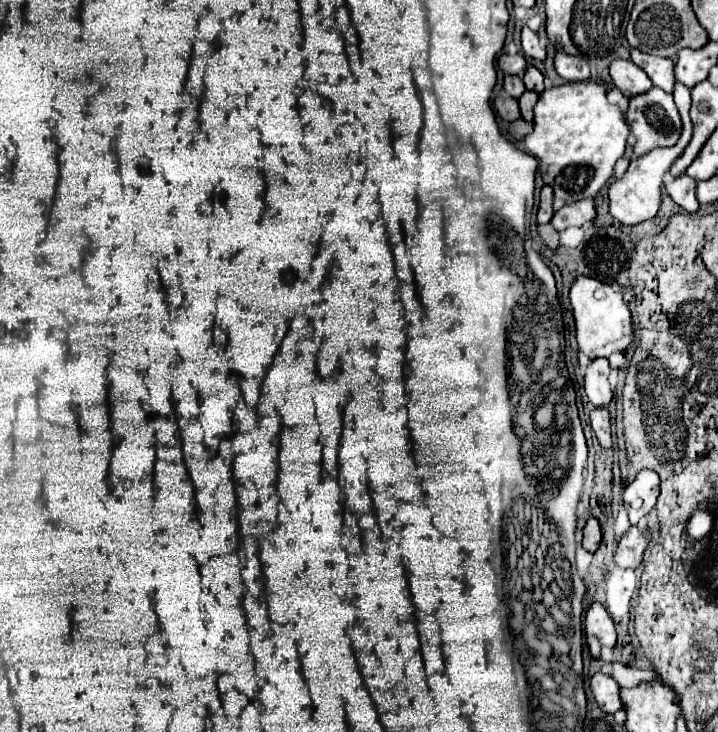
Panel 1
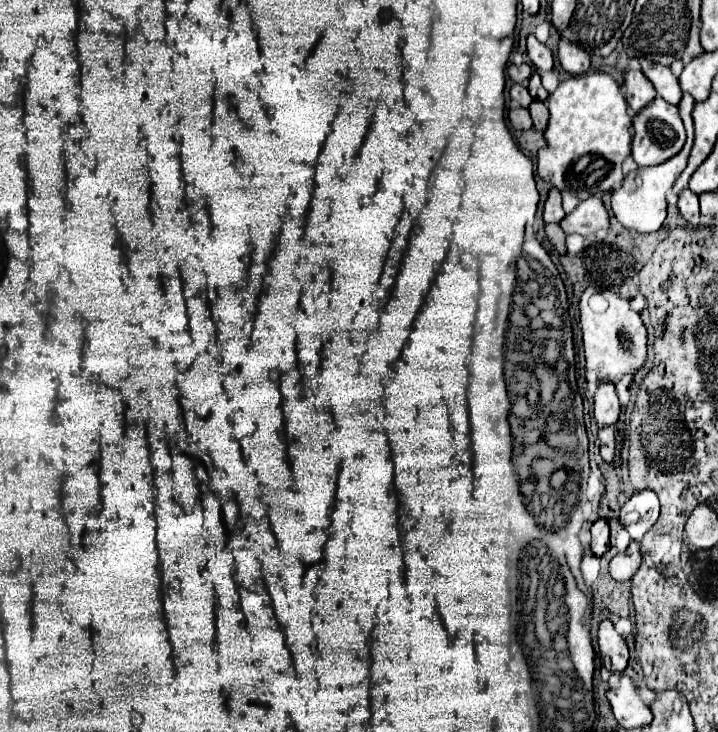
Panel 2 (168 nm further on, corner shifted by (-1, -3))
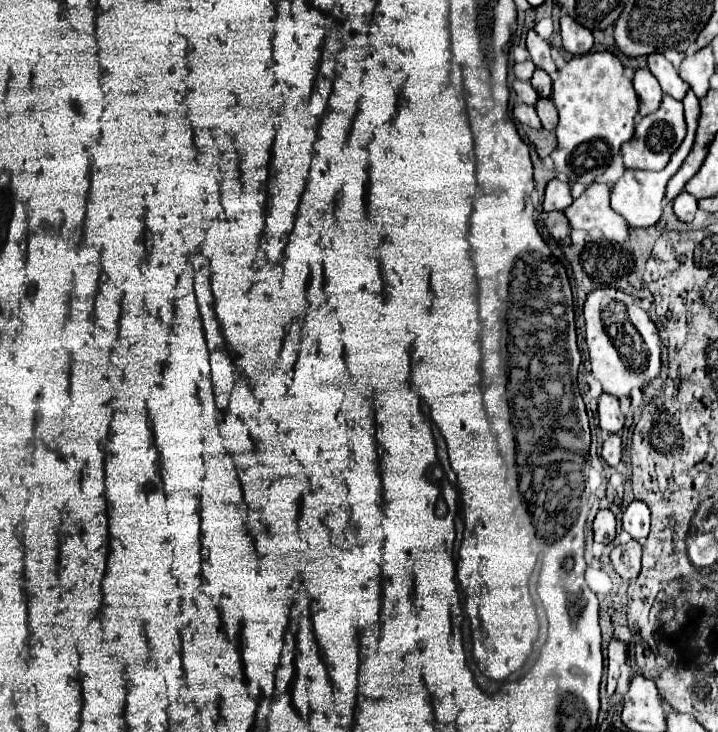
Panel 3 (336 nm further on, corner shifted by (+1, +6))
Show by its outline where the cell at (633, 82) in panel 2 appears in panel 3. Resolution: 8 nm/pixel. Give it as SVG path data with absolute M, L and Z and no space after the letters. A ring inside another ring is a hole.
M637 69L635 77L633 77L633 87L639 97L639 115L645 117L645 115L653 113L659 107L661 97L663 97L663 91L661 91L657 79L647 69Z

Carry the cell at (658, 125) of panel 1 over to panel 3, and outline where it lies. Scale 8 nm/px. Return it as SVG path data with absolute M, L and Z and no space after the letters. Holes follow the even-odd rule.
M669 95L663 97L661 107L653 113L649 113L647 117L643 117L637 125L635 125L635 133L633 137L621 145L621 153L623 153L623 161L625 167L631 169L651 169L651 171L659 171L665 167L665 163L669 161L669 157L677 151L677 147L681 145L685 137L685 117L683 117L683 103L669 99Z

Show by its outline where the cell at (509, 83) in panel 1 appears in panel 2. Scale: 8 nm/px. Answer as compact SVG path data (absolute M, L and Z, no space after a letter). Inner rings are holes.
M513 84L509 90L509 96L511 96L511 100L515 100L523 108L529 108L529 104L533 102L533 98L529 96L529 90L523 84Z

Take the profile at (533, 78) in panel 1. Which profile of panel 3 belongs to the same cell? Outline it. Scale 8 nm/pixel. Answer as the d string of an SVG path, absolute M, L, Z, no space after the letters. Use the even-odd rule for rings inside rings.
M537 69L533 73L531 85L539 93L539 97L551 97L551 77L543 69Z

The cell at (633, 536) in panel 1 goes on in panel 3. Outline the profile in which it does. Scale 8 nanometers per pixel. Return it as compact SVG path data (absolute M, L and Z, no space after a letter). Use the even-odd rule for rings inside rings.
M631 539L629 543L617 545L611 551L611 563L623 579L637 577L641 571L641 545L635 539Z

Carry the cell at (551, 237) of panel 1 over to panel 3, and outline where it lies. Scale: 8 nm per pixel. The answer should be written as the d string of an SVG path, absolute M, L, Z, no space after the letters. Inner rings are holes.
M551 211L551 213L547 213L545 227L547 227L547 231L551 233L551 237L557 243L561 243L561 245L569 245L571 243L571 239L569 239L571 227L569 227L569 221L563 215L563 211Z

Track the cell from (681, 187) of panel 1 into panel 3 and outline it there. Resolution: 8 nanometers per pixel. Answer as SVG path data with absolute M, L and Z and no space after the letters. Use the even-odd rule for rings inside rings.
M679 193L675 199L673 199L673 209L675 209L675 215L681 219L681 221L693 221L695 217L695 211L697 211L697 199L693 199L693 195L689 193Z

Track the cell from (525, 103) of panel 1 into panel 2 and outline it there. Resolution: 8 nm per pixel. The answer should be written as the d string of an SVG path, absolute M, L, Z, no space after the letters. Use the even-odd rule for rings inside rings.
M531 102L529 112L531 112L531 118L533 118L533 126L535 126L535 130L545 132L547 122L549 122L549 110L547 110L545 102Z

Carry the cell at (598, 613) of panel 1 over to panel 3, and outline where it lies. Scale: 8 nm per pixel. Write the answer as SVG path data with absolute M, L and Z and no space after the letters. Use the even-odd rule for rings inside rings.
M611 639L609 647L607 647L607 677L609 677L609 685L607 689L609 691L615 691L615 683L617 683L617 677L619 677L619 667L627 661L627 647L625 643L621 643L619 639Z

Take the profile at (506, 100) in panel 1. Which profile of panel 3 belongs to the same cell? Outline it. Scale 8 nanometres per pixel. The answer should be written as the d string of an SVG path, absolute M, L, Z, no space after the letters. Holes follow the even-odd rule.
M517 103L515 107L513 107L513 117L521 123L521 125L529 125L529 127L541 127L541 123L539 123L539 117L537 117L537 113L535 113L535 109L533 107L529 107L529 105L523 105L523 103Z

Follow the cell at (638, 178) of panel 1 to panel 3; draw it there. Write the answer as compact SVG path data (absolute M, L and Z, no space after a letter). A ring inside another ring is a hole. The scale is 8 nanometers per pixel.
M689 89L685 99L685 119L687 119L687 135L681 143L681 147L677 149L677 155L673 155L673 159L669 159L669 163L665 165L665 169L661 171L633 171L633 169L625 169L625 173L621 175L621 179L615 183L613 191L611 191L611 207L613 211L617 211L631 227L651 227L659 221L659 217L663 215L663 197L665 197L665 185L667 181L677 173L677 169L681 167L681 163L685 161L685 157L691 151L693 139L695 139L695 129L697 129L697 117L699 117L699 99L695 97L695 93Z

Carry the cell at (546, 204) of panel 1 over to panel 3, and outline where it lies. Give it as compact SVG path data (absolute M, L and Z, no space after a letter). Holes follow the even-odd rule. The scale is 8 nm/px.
M551 179L547 183L547 189L545 189L543 209L549 213L549 211L555 211L555 209L565 209L571 203L573 203L573 199L571 199L571 193L569 193L569 185L565 181Z

